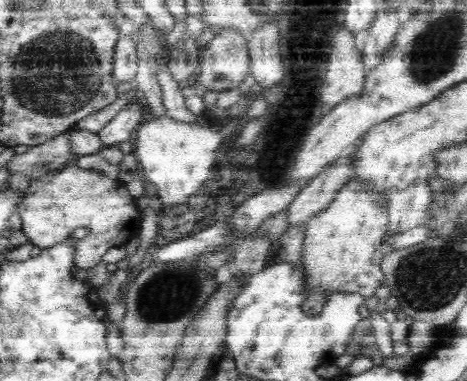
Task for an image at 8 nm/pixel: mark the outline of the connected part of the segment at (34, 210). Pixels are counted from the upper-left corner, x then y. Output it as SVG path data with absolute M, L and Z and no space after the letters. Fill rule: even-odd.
M70 164L52 175L44 175L43 177L32 179L16 211L22 219L21 230L28 235L29 242L40 249L50 248L65 241L76 228L87 228L90 234L74 244L74 247L76 247L74 262L76 267L89 270L102 262L102 256L110 248L125 246L129 240L138 234L139 224L143 220L143 215L136 202L137 199L130 195L126 184L120 183L119 180L111 180L98 171Z

